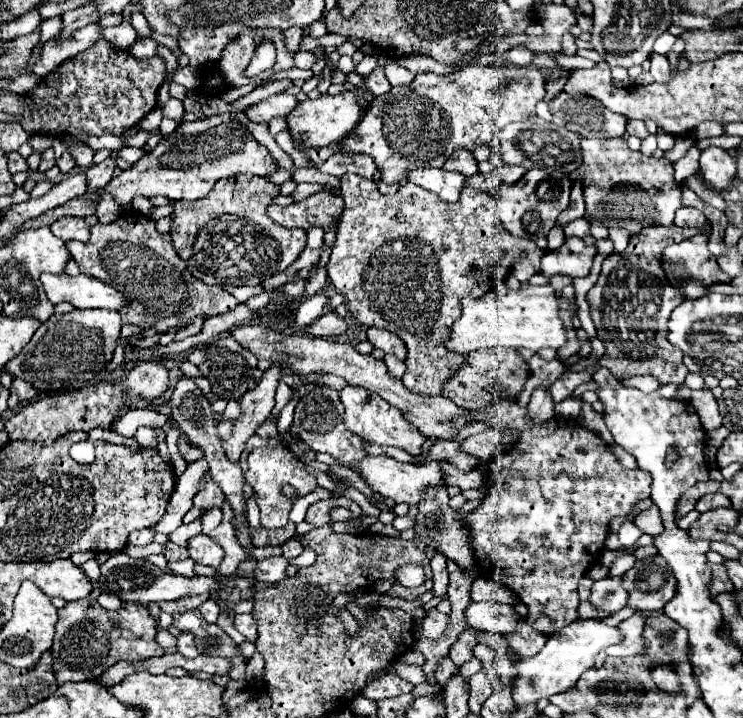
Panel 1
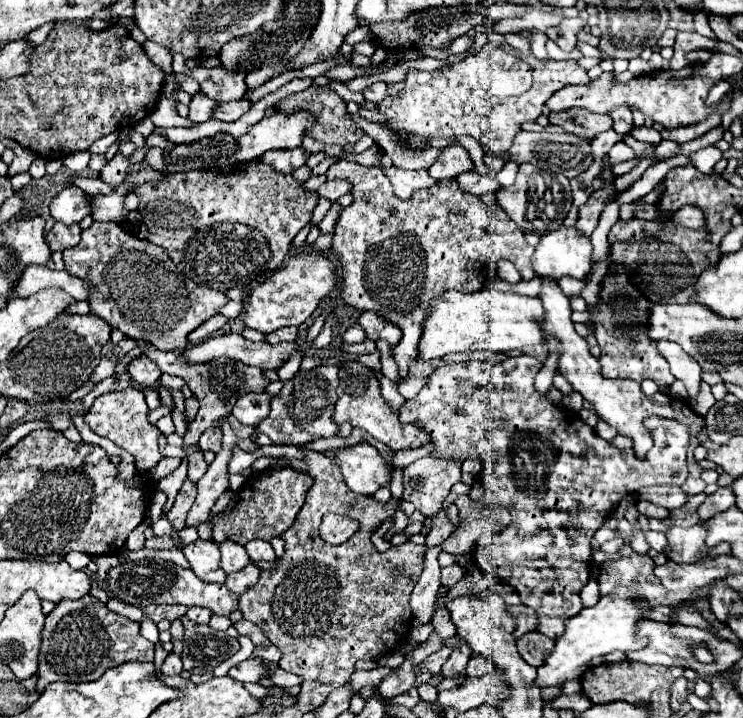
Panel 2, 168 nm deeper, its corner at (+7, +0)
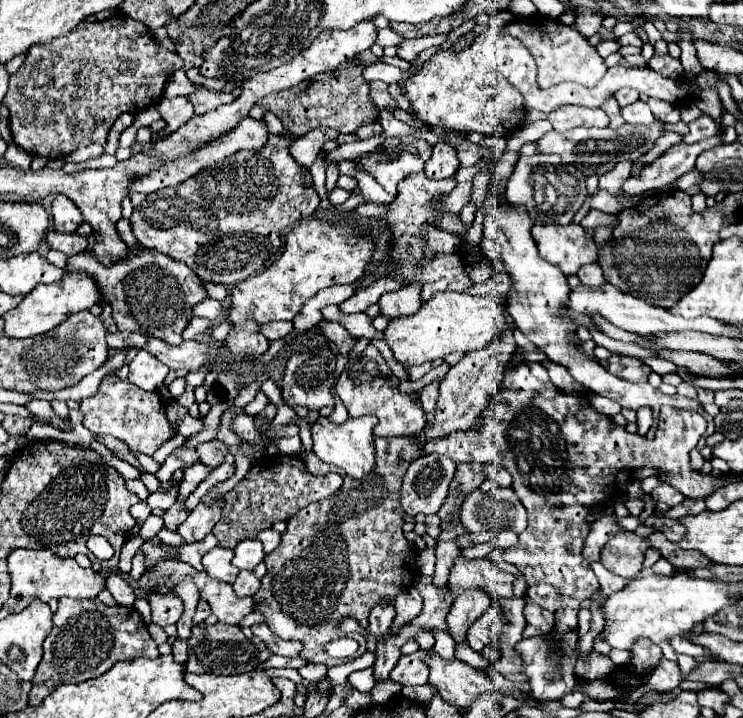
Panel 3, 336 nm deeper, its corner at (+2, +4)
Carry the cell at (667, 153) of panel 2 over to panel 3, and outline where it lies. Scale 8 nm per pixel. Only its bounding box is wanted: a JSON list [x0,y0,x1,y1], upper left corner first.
[683,114,718,142]

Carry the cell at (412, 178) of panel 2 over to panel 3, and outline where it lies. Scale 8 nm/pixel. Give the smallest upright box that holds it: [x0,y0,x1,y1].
[356,146,424,196]

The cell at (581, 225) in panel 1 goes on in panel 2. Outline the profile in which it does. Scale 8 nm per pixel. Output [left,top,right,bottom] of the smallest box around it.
[575,186,617,236]

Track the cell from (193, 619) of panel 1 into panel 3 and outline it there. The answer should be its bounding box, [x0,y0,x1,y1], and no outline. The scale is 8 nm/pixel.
[188,624,272,676]

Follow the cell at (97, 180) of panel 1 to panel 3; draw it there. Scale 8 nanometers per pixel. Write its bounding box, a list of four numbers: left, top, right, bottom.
[52,196,82,234]

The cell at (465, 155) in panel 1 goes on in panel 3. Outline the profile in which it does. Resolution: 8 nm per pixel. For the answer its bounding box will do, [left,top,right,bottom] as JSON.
[424,142,460,178]

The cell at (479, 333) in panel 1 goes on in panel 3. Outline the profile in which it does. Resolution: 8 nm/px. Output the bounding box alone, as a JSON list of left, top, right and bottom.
[384,292,506,366]

